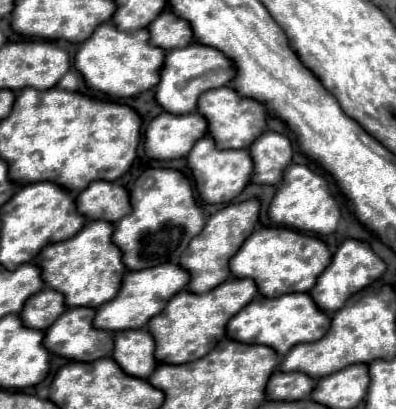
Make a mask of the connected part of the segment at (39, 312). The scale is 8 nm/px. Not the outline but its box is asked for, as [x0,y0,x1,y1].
[20,288,66,330]

